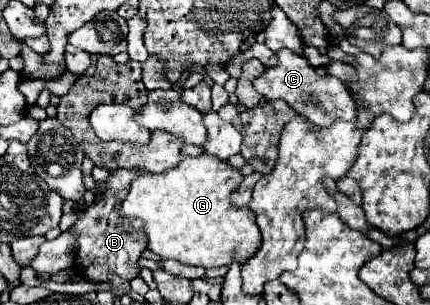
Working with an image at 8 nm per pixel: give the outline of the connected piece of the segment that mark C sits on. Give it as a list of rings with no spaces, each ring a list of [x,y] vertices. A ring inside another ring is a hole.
[[[281,49],[277,53],[279,63],[275,67],[265,69],[265,73],[253,81],[253,87],[265,97],[265,99],[283,99],[289,107],[297,109],[297,113],[301,113],[303,117],[307,117],[313,125],[317,127],[325,127],[337,119],[343,121],[353,121],[357,117],[357,105],[351,97],[351,93],[347,91],[347,87],[343,87],[343,83],[333,77],[333,75],[317,75],[315,69],[309,65],[309,61],[301,55],[291,53],[289,49]],[[345,91],[345,117],[333,117],[333,97],[337,97],[337,93]]]

